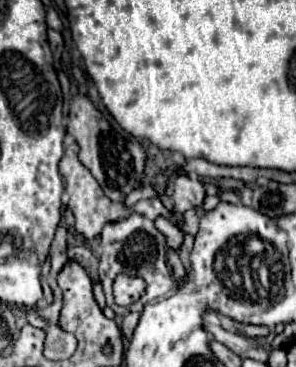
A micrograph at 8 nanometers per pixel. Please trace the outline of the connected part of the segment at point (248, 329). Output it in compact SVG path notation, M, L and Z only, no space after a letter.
M218 314L218 317L224 329L246 337L266 337L270 333L266 326L239 323L221 314Z

